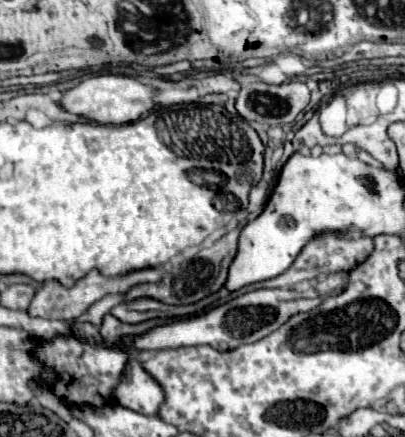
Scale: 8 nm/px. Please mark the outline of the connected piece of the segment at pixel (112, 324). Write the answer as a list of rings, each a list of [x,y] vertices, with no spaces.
[[[105,314],[103,316],[103,324],[99,328],[103,340],[111,346],[121,346],[121,336],[129,334],[129,336],[135,336],[135,334],[141,334],[141,332],[147,332],[149,328],[157,326],[157,324],[166,324],[171,322],[171,319],[155,318],[155,320],[145,320],[145,322],[139,322],[139,324],[125,324],[121,320],[117,320],[113,314]]]

